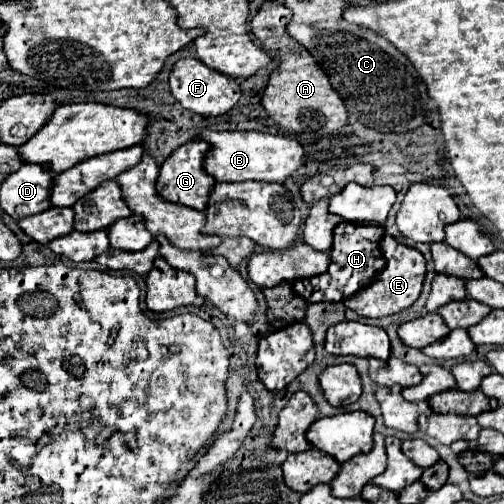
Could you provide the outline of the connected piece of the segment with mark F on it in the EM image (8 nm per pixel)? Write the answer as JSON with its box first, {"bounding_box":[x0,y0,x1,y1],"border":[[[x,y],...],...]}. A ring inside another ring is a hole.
{"bounding_box":[169,59,241,117],"border":[[[179,59],[169,75],[169,85],[171,85],[171,93],[173,97],[189,111],[195,111],[199,115],[205,117],[217,117],[227,113],[241,97],[241,87],[235,79],[219,75],[217,71],[211,71],[209,67],[205,67],[203,63],[199,63],[197,59]]]}

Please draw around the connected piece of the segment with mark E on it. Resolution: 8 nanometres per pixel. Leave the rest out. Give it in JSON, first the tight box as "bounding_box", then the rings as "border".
{"bounding_box":[343,235,425,317],"border":[[[391,235],[383,237],[381,251],[387,261],[387,267],[377,275],[377,279],[369,287],[361,289],[359,293],[343,301],[347,303],[349,309],[359,313],[361,317],[387,317],[387,315],[399,313],[409,305],[413,305],[421,293],[421,285],[425,277],[425,257],[417,249],[397,243],[397,239],[393,239]]]}

